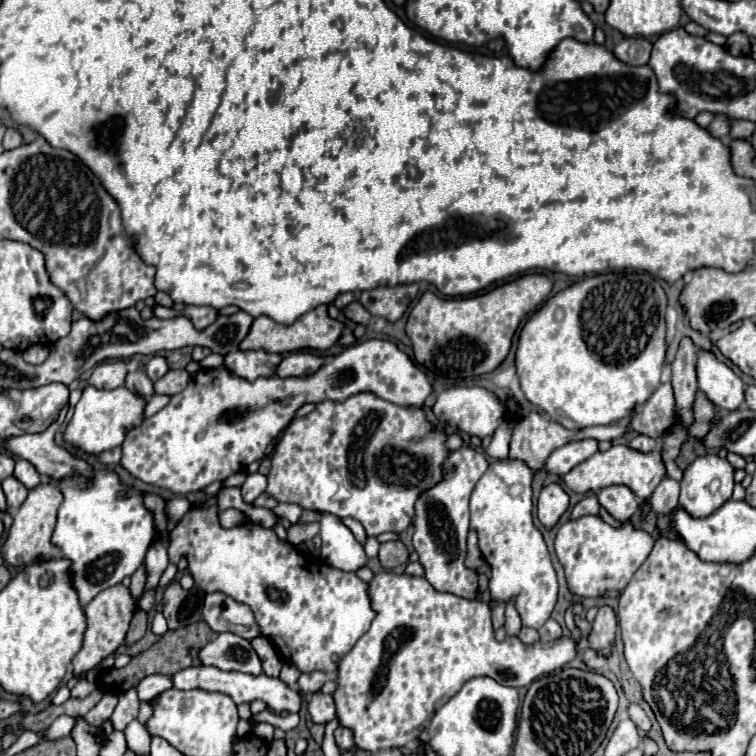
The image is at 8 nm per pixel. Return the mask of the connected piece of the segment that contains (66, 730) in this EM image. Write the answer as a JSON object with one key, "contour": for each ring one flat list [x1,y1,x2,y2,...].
{"contour":[[60,716,60,718,48,728,48,740,50,740,50,738,52,738,52,740,58,740,58,738,68,736,68,734,72,732,74,724,76,724,76,720,74,720,72,716]]}

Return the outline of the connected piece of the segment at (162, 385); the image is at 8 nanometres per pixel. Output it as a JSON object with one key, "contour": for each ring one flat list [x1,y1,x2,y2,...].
{"contour":[[170,370,164,378,154,382,154,390,156,390,156,394,174,396,186,388,188,380,190,380,190,374,186,370]]}

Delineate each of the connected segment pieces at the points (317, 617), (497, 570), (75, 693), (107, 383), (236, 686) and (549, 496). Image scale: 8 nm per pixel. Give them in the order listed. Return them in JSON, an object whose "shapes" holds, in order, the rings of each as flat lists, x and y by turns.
{"shapes":[[[216,498,206,500,204,506,206,508,190,508,182,522,170,532,170,562,178,564,180,556,188,556,190,574,204,592,224,592,234,600,248,604,256,616,262,634,272,640,284,662,294,664,300,672,336,672,340,656,352,650,356,640,370,628,370,622,376,616,370,608,366,582,362,582,354,572,344,572,318,562,312,556,300,554,298,550,286,546,276,536,276,532,264,526,250,522,224,530,218,524]],[[496,460,488,466,488,470,482,474,478,484,472,490,470,498,470,530,478,534,478,548,482,552,482,558,490,566,490,580,488,580,488,592,490,602,488,606,496,606,500,602,508,604,512,598,516,600,514,606,522,618,522,626,540,628,552,614,556,600,558,600,558,580,556,572,546,548,546,542,542,538,542,532,532,522,532,480,538,470,530,468,522,460]],[[81,680,74,688,71,689,71,697,85,698,96,688,96,684,88,682,86,680]],[[108,360,94,368,90,376,90,384,102,390,114,390,118,386,124,386,124,378,128,374,124,360]],[[190,666,186,670,176,672,172,676,172,684,174,684,176,690,200,688,200,690,208,690,208,692,224,692,224,694,232,696,232,700,236,704,242,704,242,702,250,704,252,700,262,700,276,714,280,714,280,712,298,712,300,706,302,706,302,698,300,698,298,690,288,688,280,678,268,678,264,674,248,676,248,674,242,674,242,672,220,672,218,668,208,668,208,666]],[[548,484,538,496,538,518,546,528,552,528,568,508,568,494,560,484]]]}

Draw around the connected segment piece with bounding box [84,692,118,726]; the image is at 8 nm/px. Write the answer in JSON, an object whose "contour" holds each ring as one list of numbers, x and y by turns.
{"contour":[[106,692,104,698,84,716,84,720,86,720,88,724,92,724,92,726,100,726,102,722,110,720,110,716,112,716,112,712,114,712,114,708,116,708,116,702,118,702,118,696]]}

